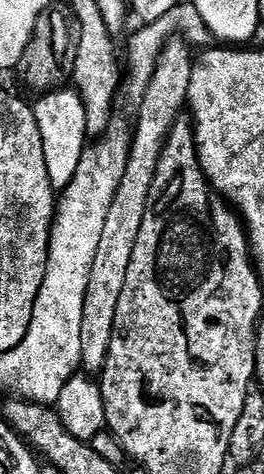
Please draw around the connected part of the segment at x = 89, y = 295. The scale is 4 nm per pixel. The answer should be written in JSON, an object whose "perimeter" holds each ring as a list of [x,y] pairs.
{"perimeter":[[[167,40],[162,54],[158,57],[158,65],[154,68],[152,79],[137,106],[138,126],[133,126],[132,129],[130,157],[126,160],[124,179],[120,179],[120,187],[108,211],[108,219],[104,223],[104,231],[98,244],[98,253],[94,256],[90,271],[90,282],[86,288],[84,303],[81,364],[81,368],[87,369],[85,372],[90,375],[97,374],[105,366],[117,303],[124,291],[132,247],[136,243],[140,223],[146,214],[146,204],[150,198],[150,189],[154,186],[158,160],[162,158],[162,147],[179,116],[178,108],[183,108],[187,104],[192,55],[190,57],[190,49],[184,42],[174,40]]]}

